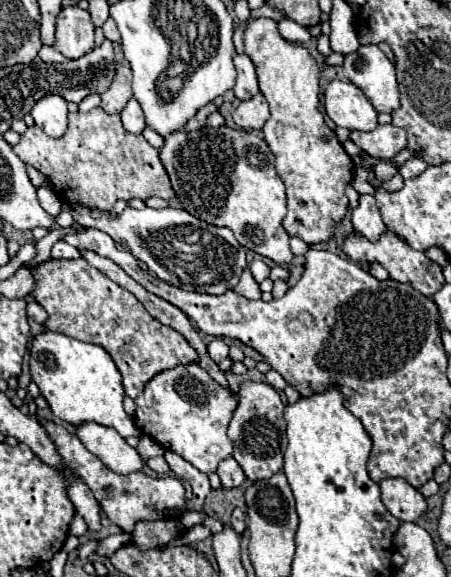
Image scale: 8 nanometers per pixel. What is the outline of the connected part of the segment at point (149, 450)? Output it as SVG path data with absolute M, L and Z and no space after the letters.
M142 436L142 438L140 438L140 444L138 444L138 452L140 452L140 456L142 456L144 460L148 460L148 458L152 458L152 456L164 454L166 450L164 450L158 442L154 442L150 436Z

